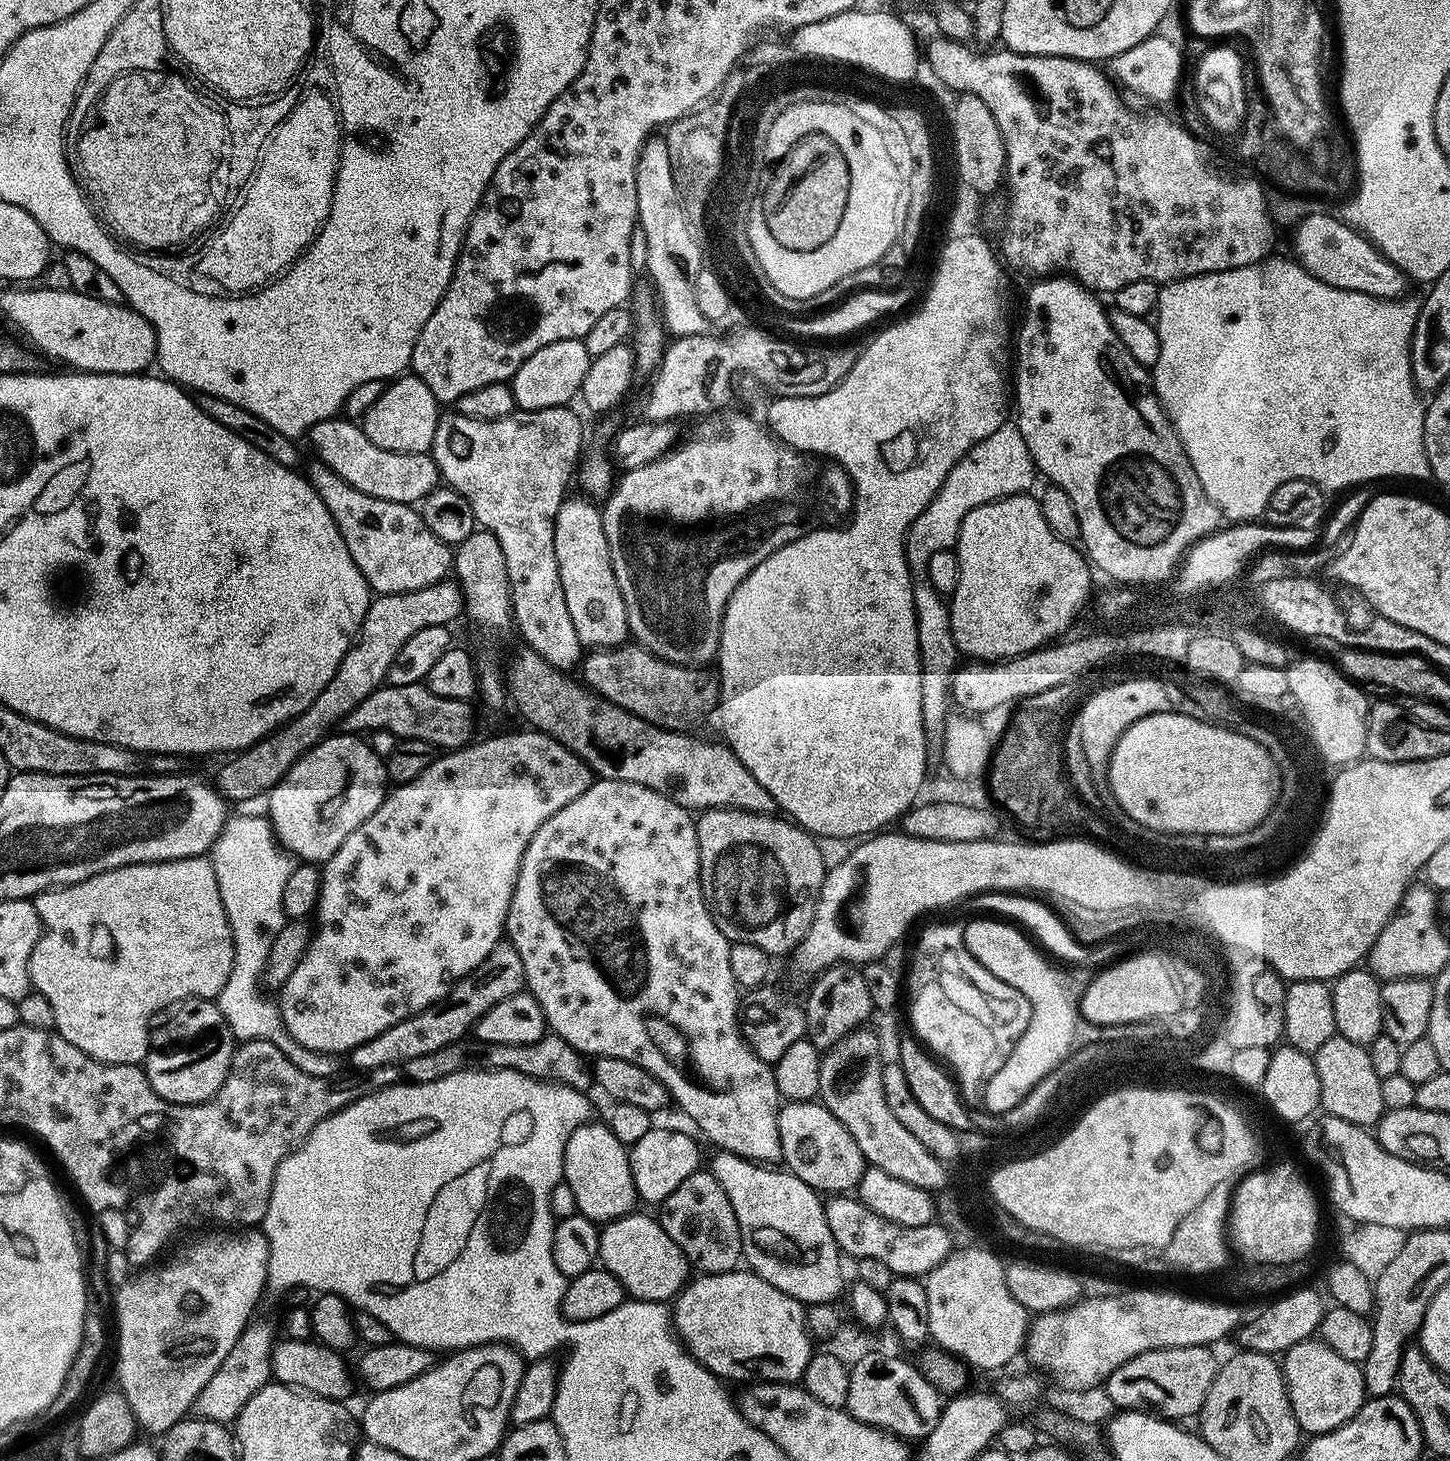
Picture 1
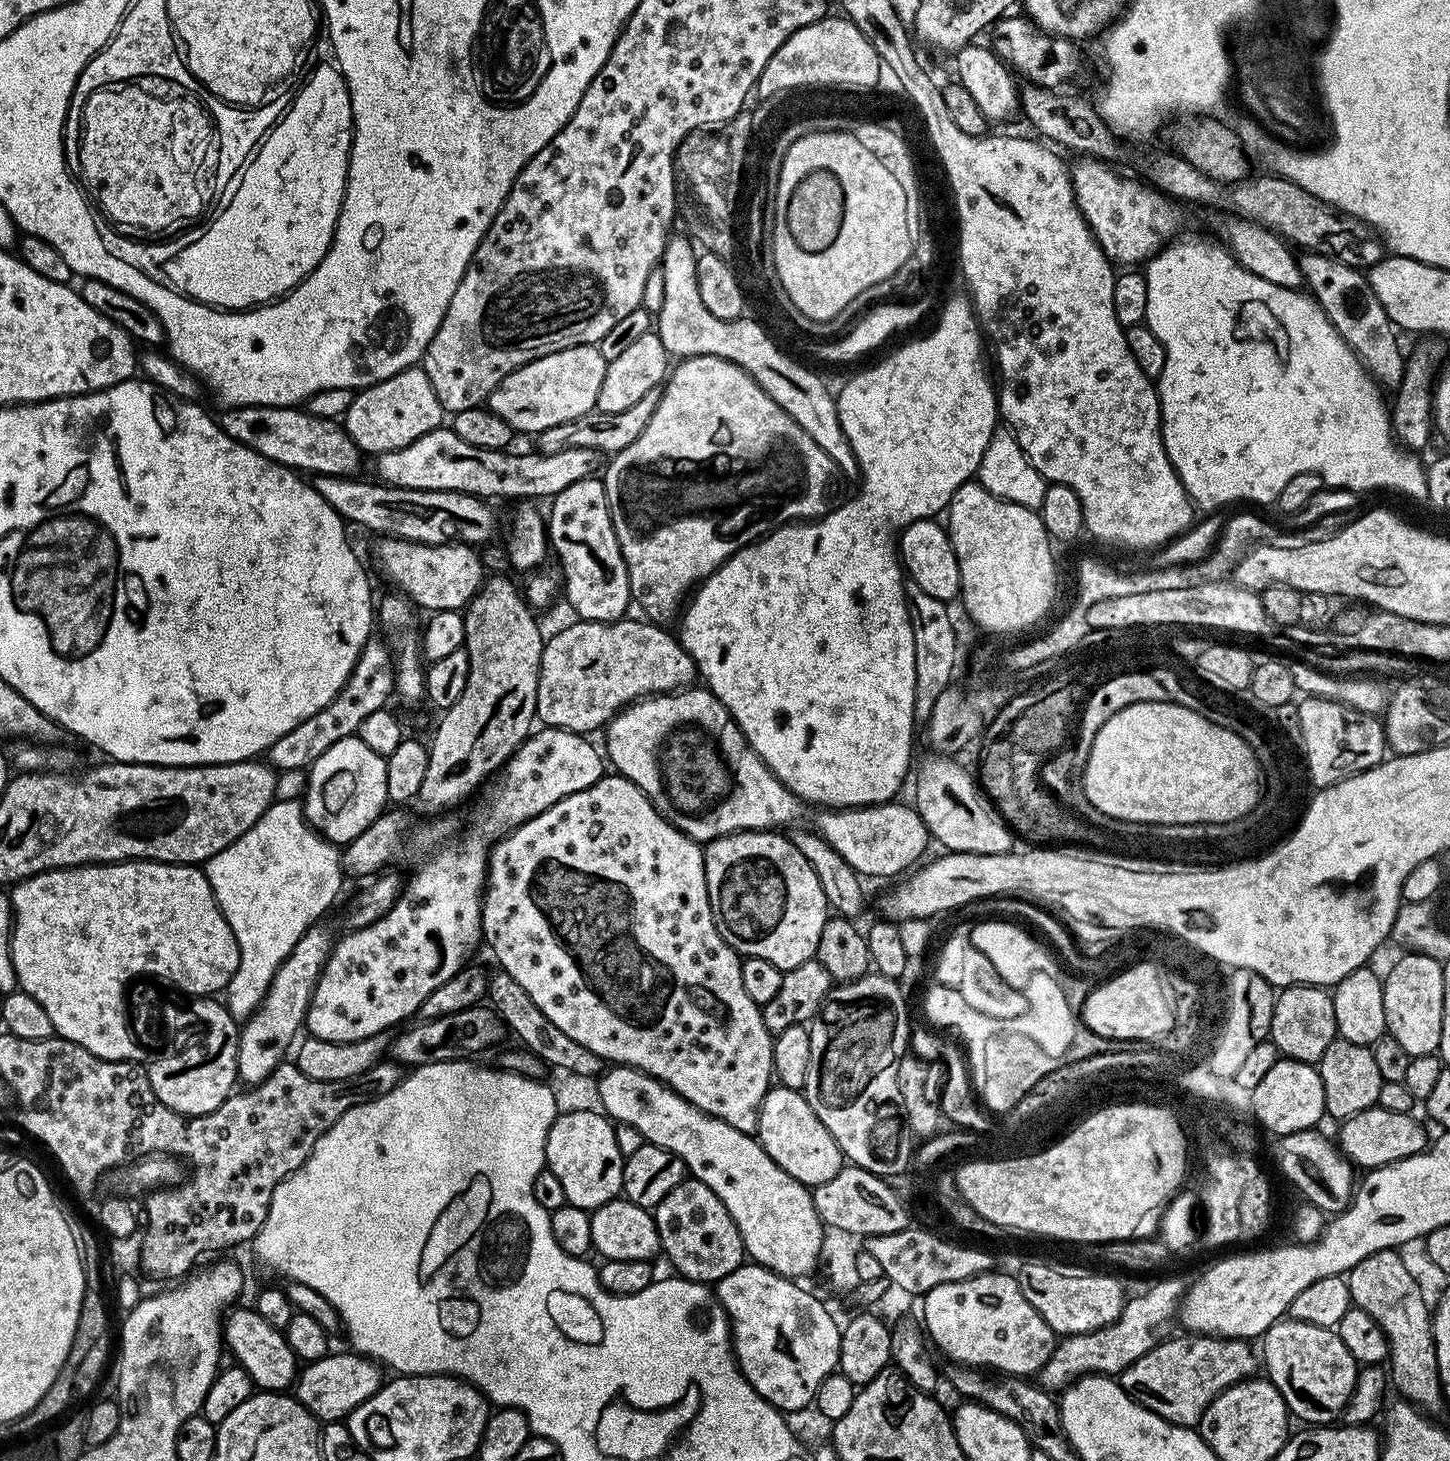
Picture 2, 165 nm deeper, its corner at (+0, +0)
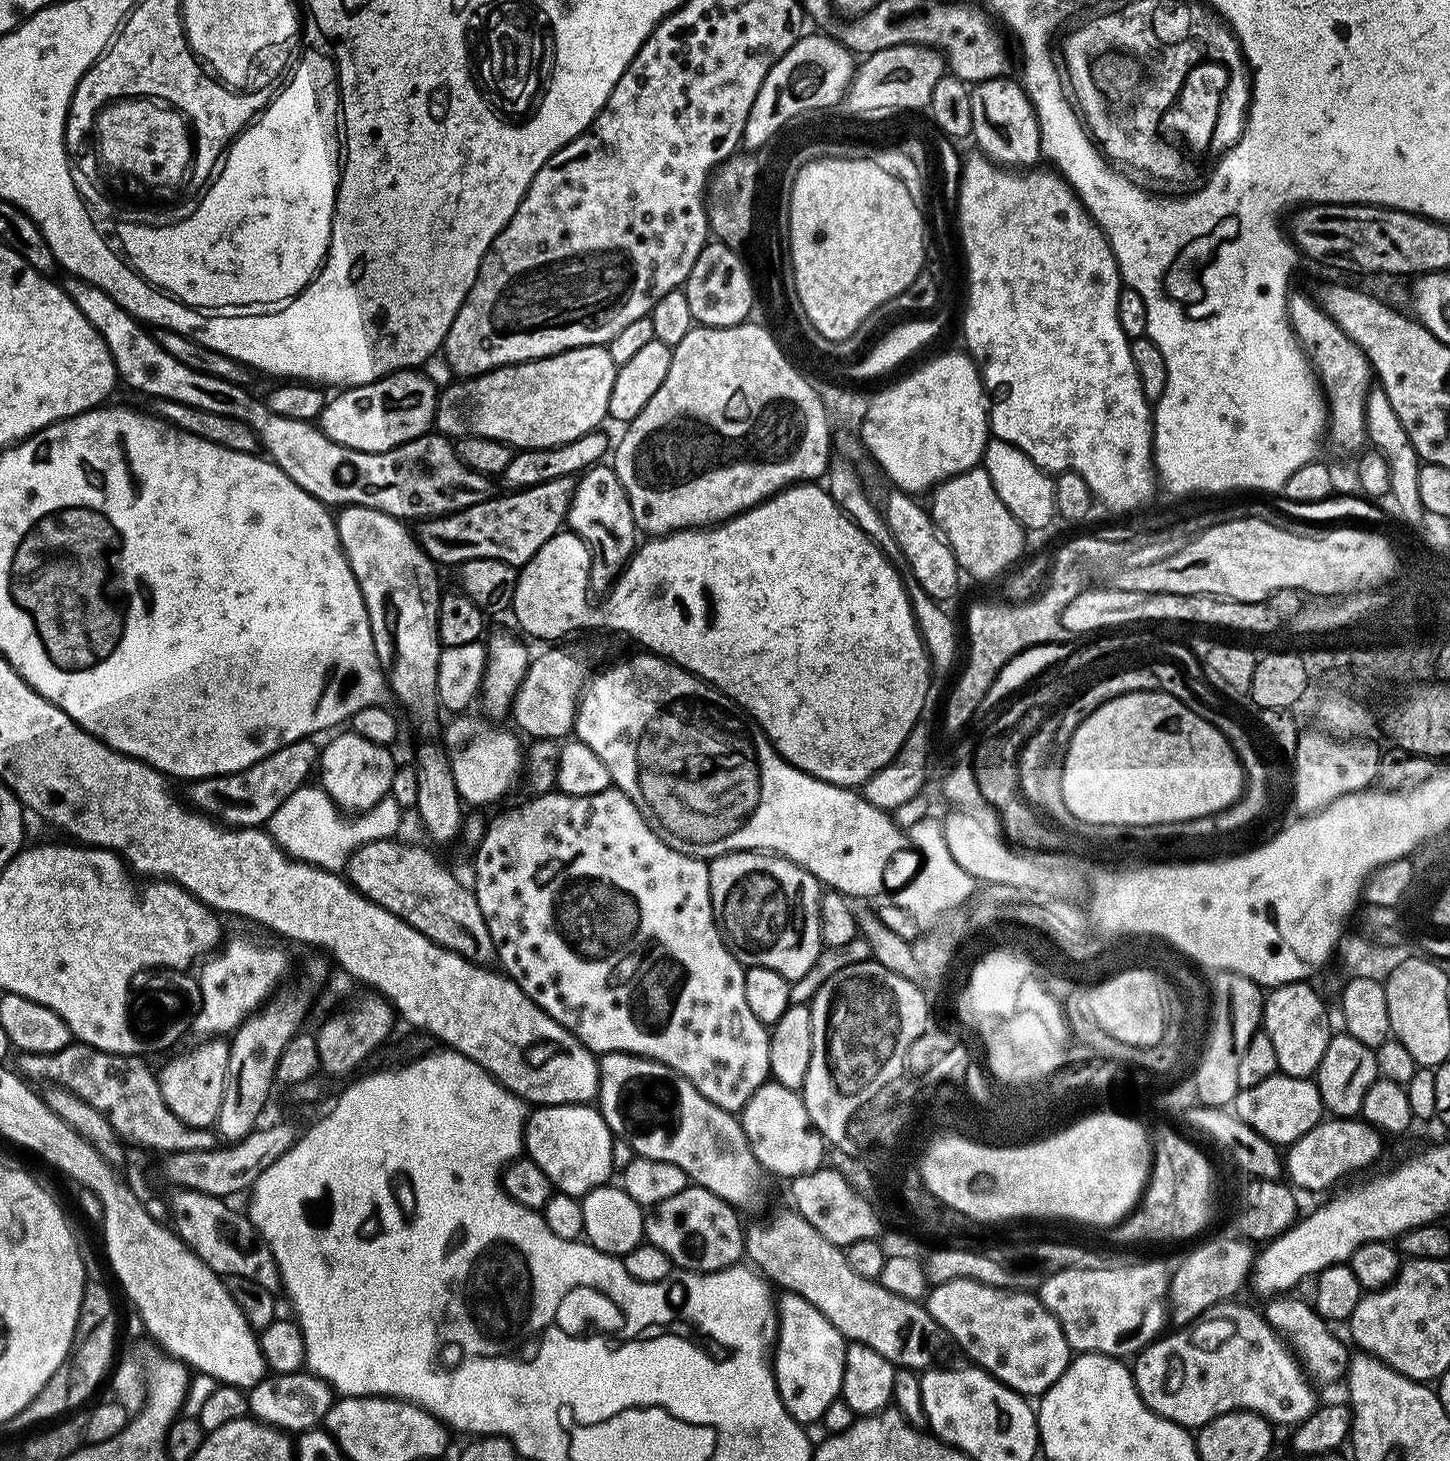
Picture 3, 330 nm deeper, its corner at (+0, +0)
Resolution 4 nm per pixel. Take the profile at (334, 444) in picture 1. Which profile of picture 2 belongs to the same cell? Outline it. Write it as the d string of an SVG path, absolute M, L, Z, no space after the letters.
M246 406L245 408L223 409L224 413L218 416L218 423L222 431L230 434L234 442L247 448L253 448L258 454L270 458L284 468L299 470L304 474L319 474L321 476L355 477L360 468L362 453L360 447L348 437L348 431L337 421L312 416L307 410L299 407L275 408L274 406Z

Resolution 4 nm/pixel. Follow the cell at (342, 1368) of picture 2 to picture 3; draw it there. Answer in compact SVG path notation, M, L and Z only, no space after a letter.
M310 1370L290 1374L265 1375L247 1393L248 1411L263 1424L270 1424L281 1432L299 1434L313 1431L323 1421L334 1403L334 1389Z

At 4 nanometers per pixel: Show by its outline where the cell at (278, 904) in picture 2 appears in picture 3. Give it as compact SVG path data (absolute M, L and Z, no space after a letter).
M305 786L294 790L294 794L274 810L266 830L292 859L305 860L307 864L317 864L327 872L339 873L354 849L375 840L393 839L400 828L400 816L402 809L391 794L383 796L373 808L351 816L337 808L323 788Z

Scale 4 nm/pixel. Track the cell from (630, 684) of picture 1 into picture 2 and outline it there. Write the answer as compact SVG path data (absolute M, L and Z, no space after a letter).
M577 619L576 624L568 624L561 632L545 639L536 695L536 720L541 725L592 734L595 728L603 729L617 712L645 696L663 696L697 683L694 658L681 646L679 639L673 633L671 636L667 627L639 619L611 620L608 624Z

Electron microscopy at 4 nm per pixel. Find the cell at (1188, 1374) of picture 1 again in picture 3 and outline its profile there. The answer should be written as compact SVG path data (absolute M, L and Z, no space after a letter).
M1236 1303L1215 1304L1191 1324L1177 1327L1172 1330L1176 1332L1169 1331L1153 1340L1135 1357L1136 1389L1150 1411L1189 1430L1199 1430L1227 1412L1256 1412L1265 1416L1273 1426L1295 1426L1316 1411L1317 1389L1301 1368L1300 1361L1284 1337L1269 1326L1257 1309L1255 1312L1244 1304Z

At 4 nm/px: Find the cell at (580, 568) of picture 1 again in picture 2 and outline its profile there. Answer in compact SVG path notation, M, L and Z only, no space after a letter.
M593 478L574 482L574 486L566 486L562 494L551 497L552 513L546 516L546 531L550 541L551 551L556 552L560 559L560 568L564 571L562 576L562 594L568 599L568 604L577 613L581 620L610 623L611 620L625 619L624 612L630 608L632 591L628 585L628 571L626 562L622 558L622 550L618 546L618 538L614 534L614 522L610 518L610 506L606 502L606 490L603 479Z

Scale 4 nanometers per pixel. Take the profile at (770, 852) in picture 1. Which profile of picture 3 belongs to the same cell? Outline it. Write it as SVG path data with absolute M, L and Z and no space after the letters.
M763 850L727 852L724 856L717 856L708 864L708 873L710 874L712 909L716 924L720 928L720 937L724 940L724 945L734 954L736 960L748 968L778 970L778 974L782 974L782 978L786 978L790 982L802 978L802 974L806 974L806 970L810 970L810 966L814 966L822 947L820 943L820 893L822 885L814 874L810 874L805 868L798 866L793 860L786 859L785 856L769 854Z

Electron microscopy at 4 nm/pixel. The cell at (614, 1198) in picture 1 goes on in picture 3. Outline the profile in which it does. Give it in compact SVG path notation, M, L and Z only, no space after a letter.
M549 1104L529 1111L524 1122L524 1147L527 1159L532 1160L542 1169L542 1174L550 1178L553 1189L565 1192L568 1196L583 1198L587 1192L595 1188L603 1188L614 1175L612 1166L612 1131L599 1107L587 1104Z

